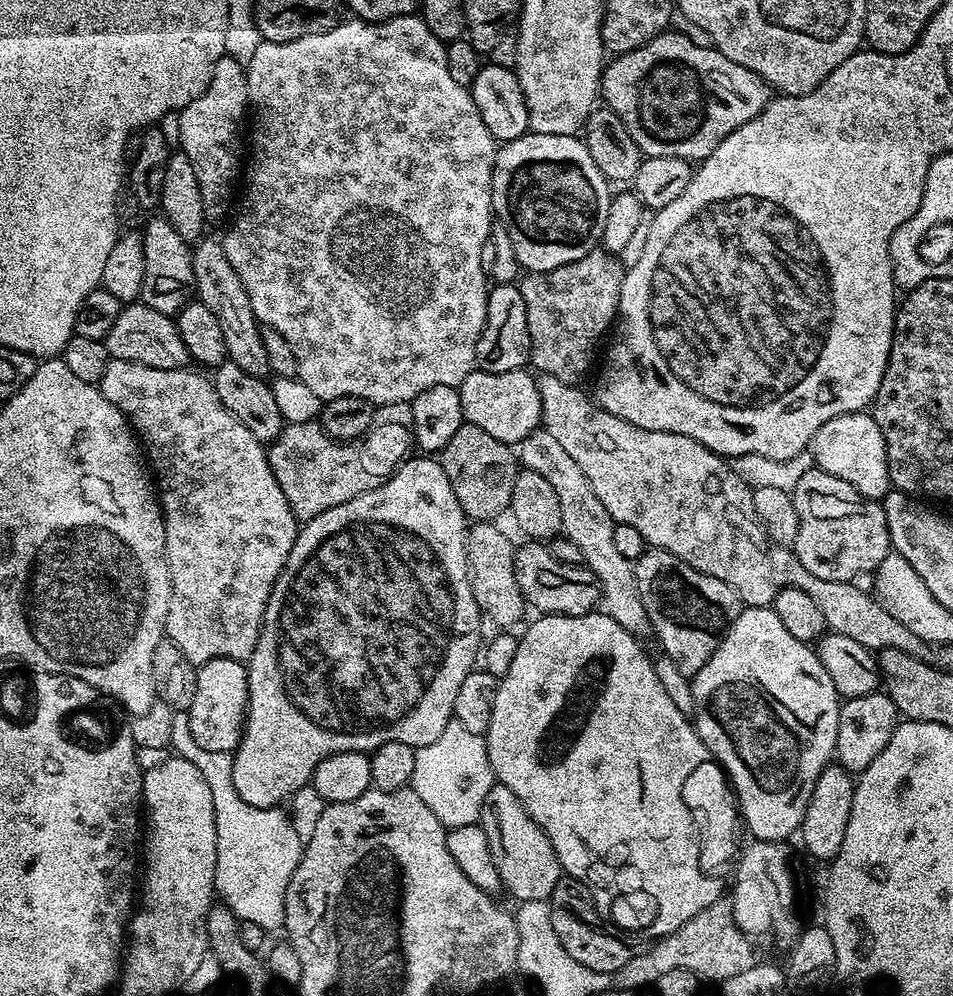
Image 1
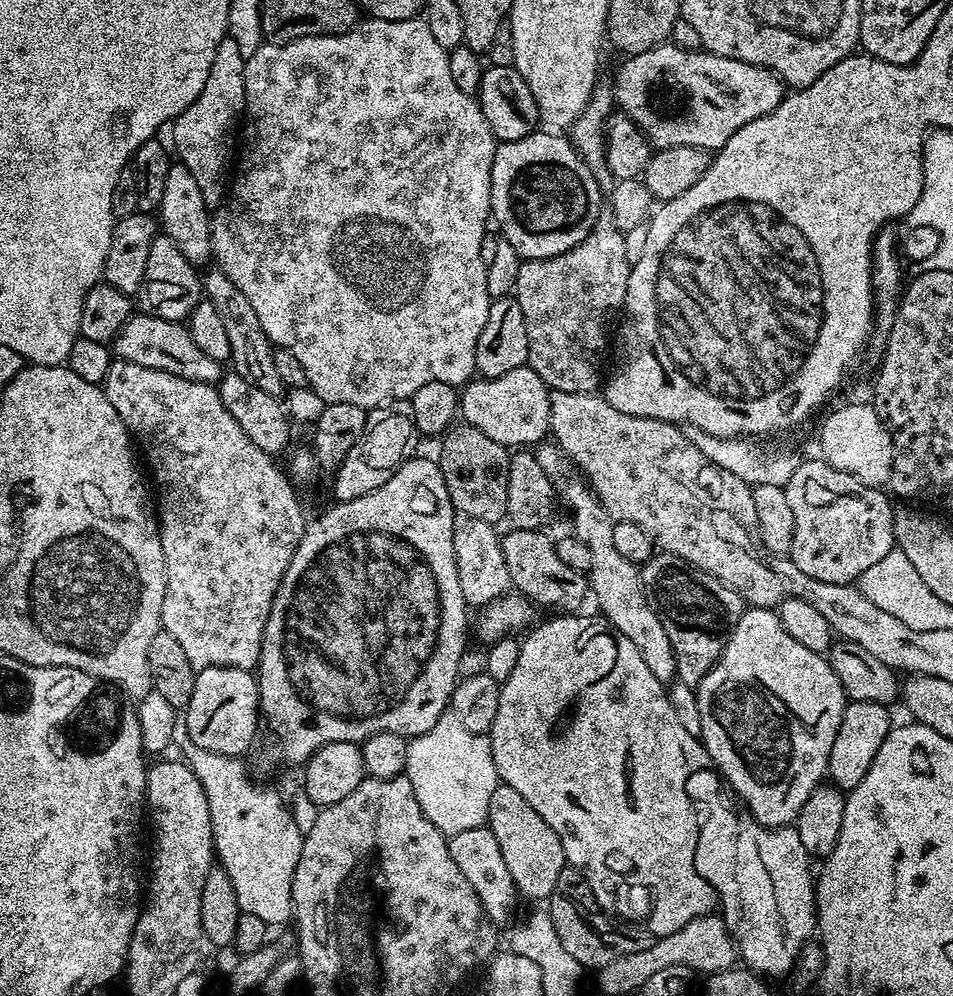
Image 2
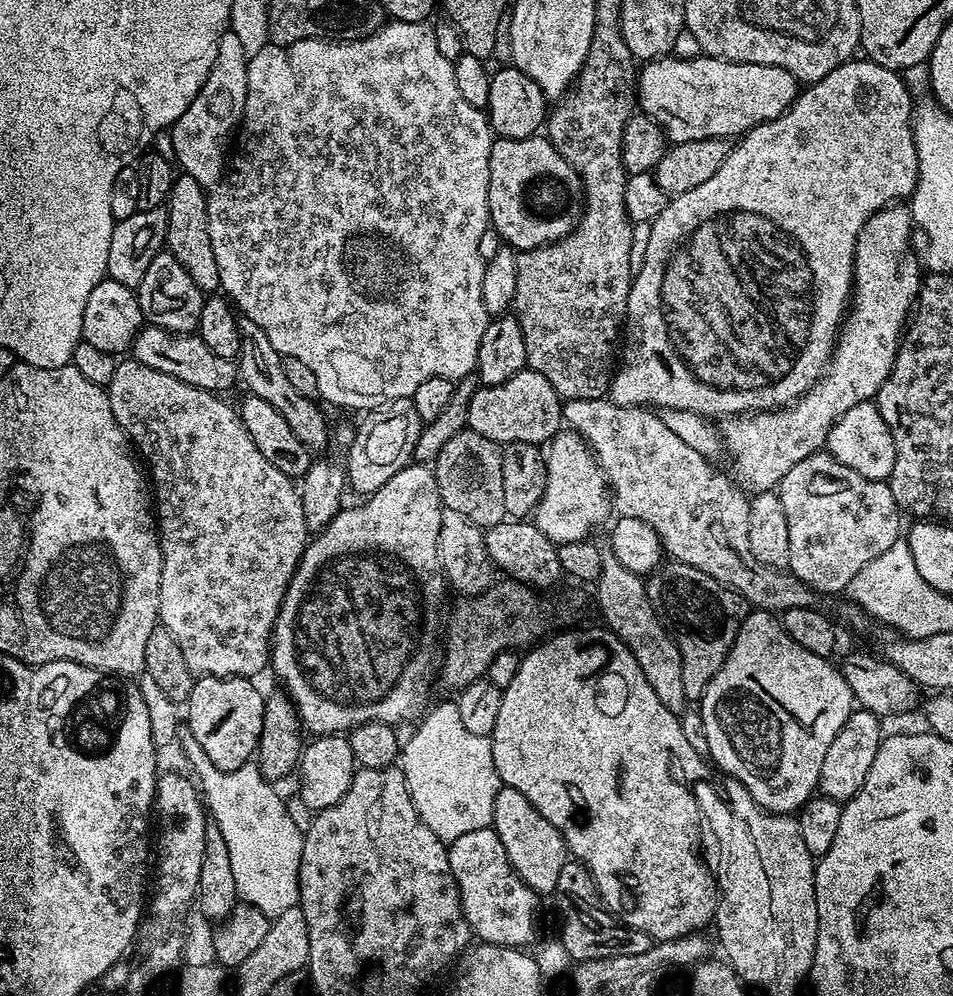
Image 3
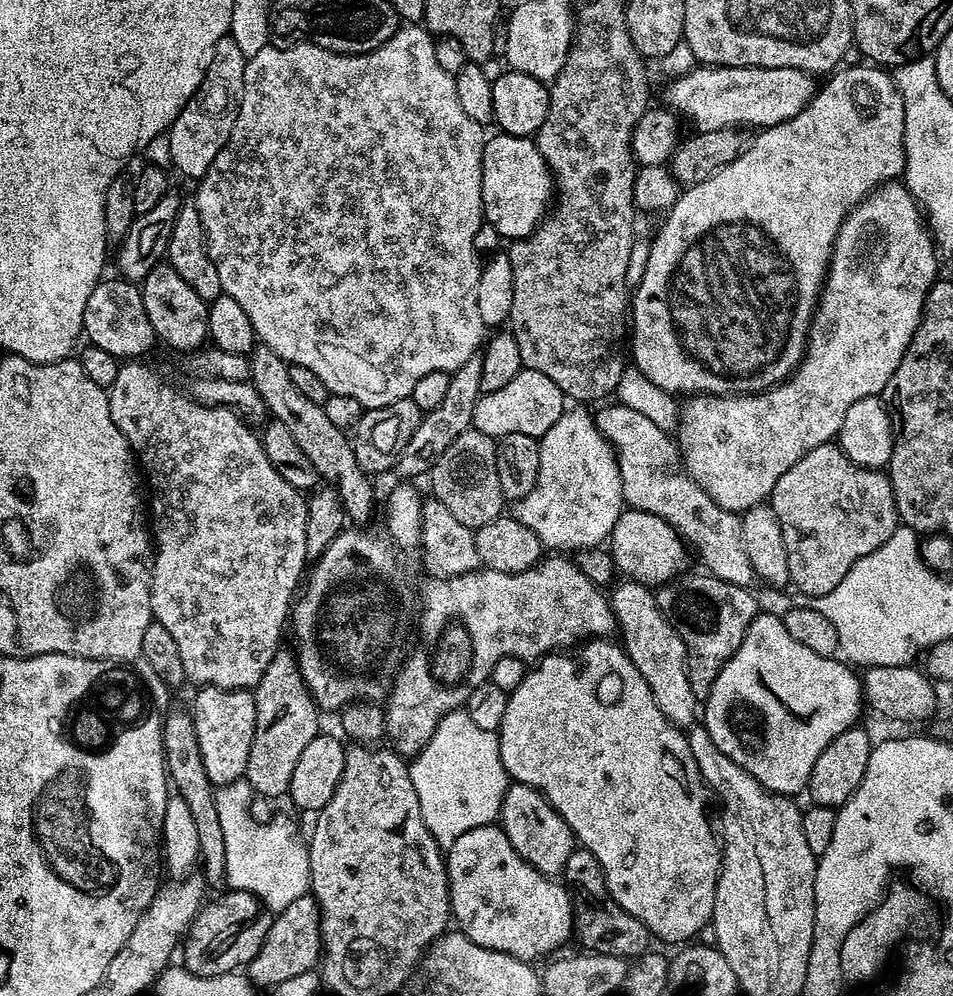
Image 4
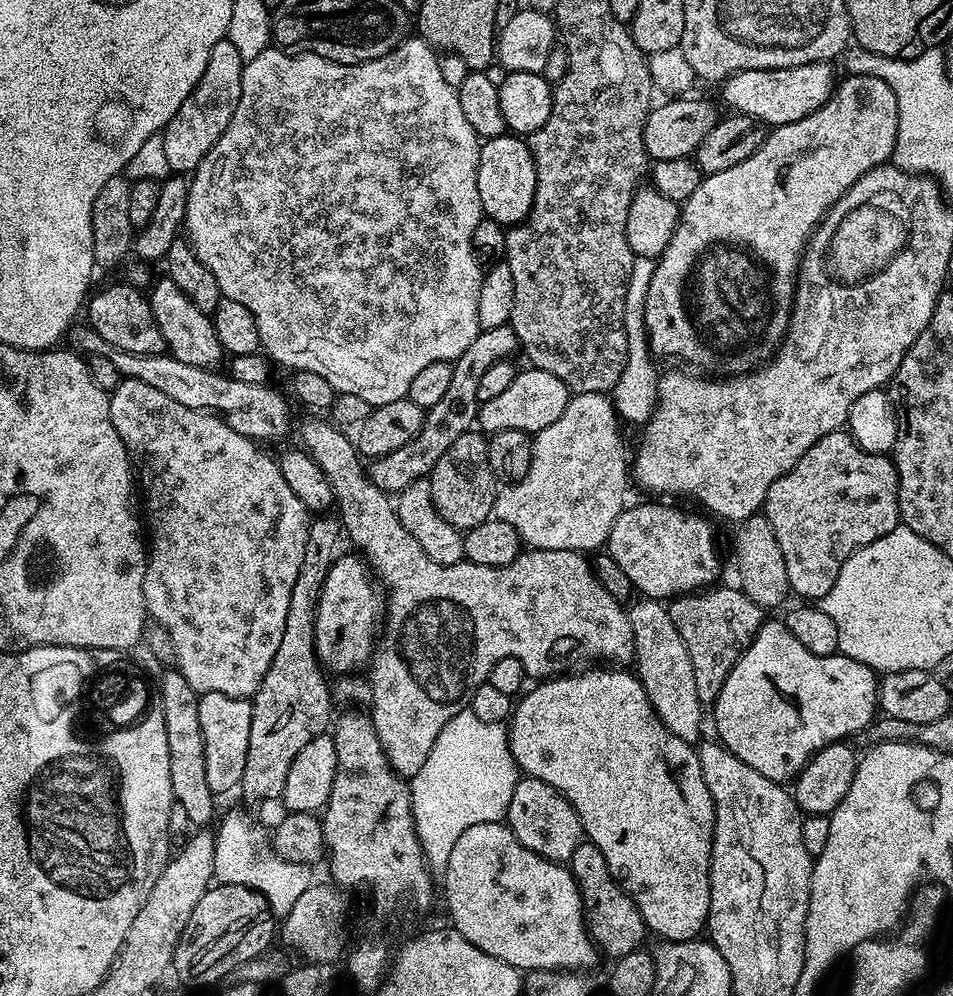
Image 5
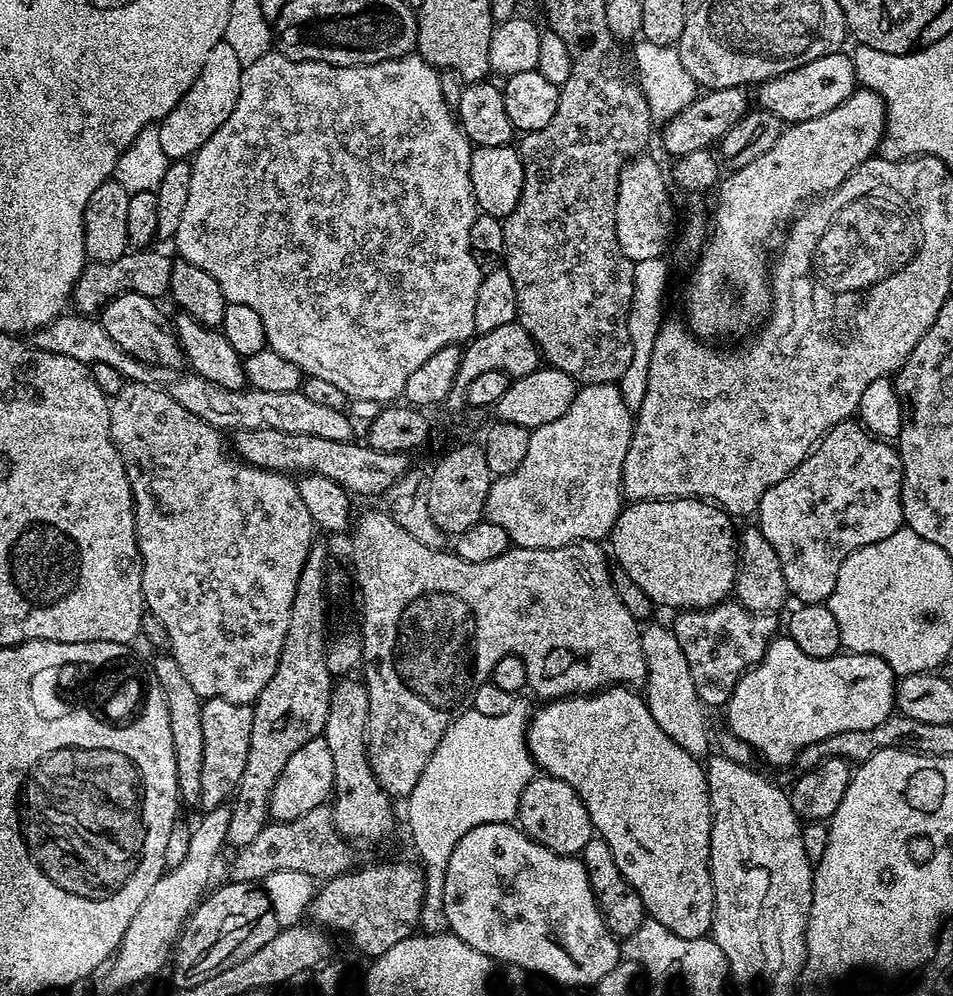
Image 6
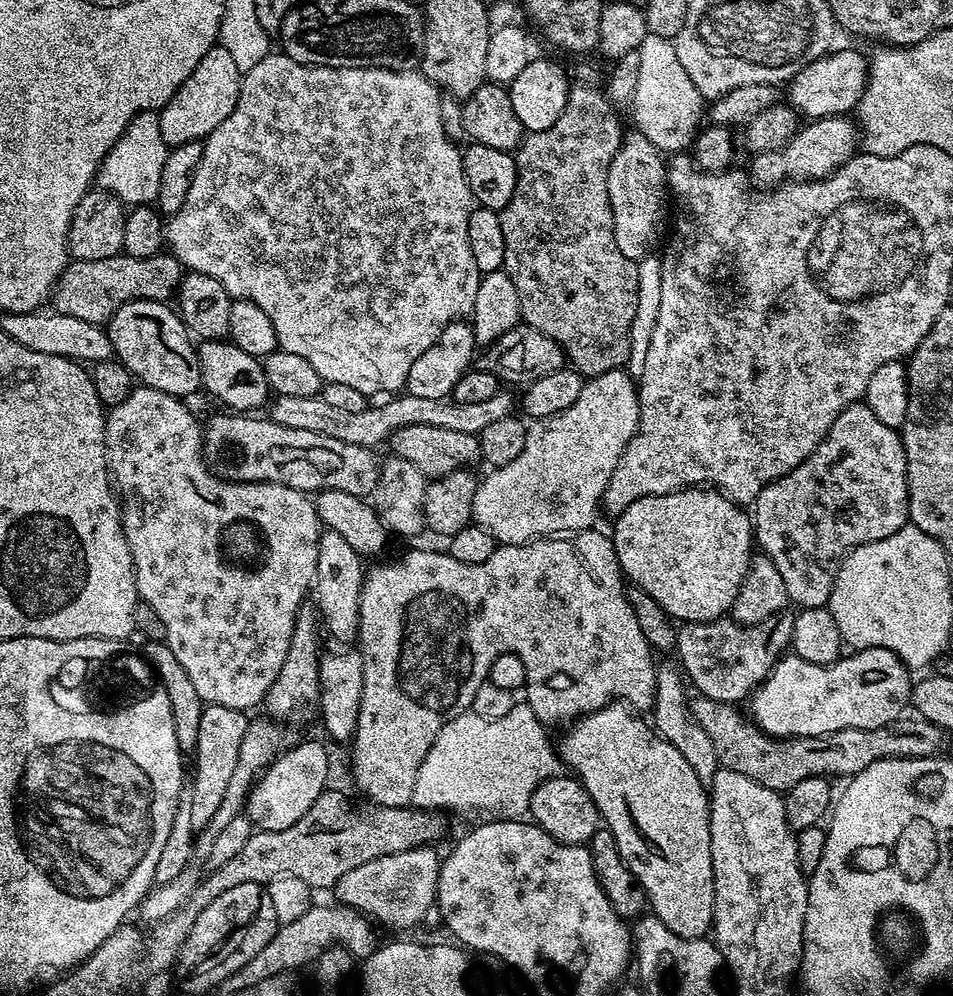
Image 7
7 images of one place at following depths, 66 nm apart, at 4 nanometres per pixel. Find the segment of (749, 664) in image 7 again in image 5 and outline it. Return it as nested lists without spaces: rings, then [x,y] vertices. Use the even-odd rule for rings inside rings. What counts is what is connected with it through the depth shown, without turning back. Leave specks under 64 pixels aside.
[[[709,586],[695,592],[685,592],[684,595],[675,597],[667,605],[670,622],[678,626],[678,634],[682,634],[682,642],[686,642],[686,654],[690,654],[690,666],[694,666],[694,687],[698,690],[700,703],[705,706],[716,703],[718,694],[722,690],[722,682],[726,682],[738,658],[752,645],[766,619],[765,609],[760,608],[758,602],[751,600],[739,587],[720,587]]]

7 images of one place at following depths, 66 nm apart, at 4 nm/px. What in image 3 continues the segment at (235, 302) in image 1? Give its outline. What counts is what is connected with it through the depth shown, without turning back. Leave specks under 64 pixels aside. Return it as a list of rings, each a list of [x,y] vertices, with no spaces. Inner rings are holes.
[[[241,319],[238,326],[240,335],[240,349],[236,355],[236,366],[238,369],[238,380],[241,385],[245,384],[247,391],[253,396],[270,402],[286,418],[290,430],[305,444],[313,453],[320,454],[327,444],[330,444],[330,423],[324,417],[324,412],[319,408],[321,405],[316,400],[306,398],[286,378],[284,369],[284,357],[274,346],[270,346],[270,338],[262,331],[262,326],[253,320]]]

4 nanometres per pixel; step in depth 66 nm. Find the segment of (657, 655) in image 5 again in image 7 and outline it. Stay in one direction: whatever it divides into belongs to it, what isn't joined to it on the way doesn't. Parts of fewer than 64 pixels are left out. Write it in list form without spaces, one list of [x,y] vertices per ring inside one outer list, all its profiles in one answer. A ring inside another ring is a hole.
[[[660,662],[656,665],[656,702],[650,709],[650,720],[656,731],[675,746],[678,754],[682,754],[682,758],[686,758],[686,762],[694,766],[698,782],[702,782],[704,788],[711,789],[714,774],[722,765],[714,750],[714,742],[710,742],[710,734],[706,734],[706,730],[702,730],[699,722],[692,717],[685,677],[681,669],[675,663],[672,664]]]

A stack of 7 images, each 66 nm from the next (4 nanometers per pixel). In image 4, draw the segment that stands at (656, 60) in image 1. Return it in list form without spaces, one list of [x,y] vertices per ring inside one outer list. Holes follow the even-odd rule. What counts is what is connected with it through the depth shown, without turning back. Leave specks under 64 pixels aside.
[[[697,66],[685,76],[673,76],[664,96],[677,117],[689,120],[696,132],[747,126],[763,130],[794,118],[811,102],[818,87],[809,73],[797,68],[717,68]]]

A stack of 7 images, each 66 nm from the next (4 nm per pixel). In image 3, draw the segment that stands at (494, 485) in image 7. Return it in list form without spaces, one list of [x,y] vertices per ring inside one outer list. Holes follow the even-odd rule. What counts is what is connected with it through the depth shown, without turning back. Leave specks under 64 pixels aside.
[[[561,430],[548,441],[544,460],[548,471],[545,492],[534,511],[538,530],[557,546],[589,539],[608,512],[610,516],[610,489],[596,453],[578,433]]]

